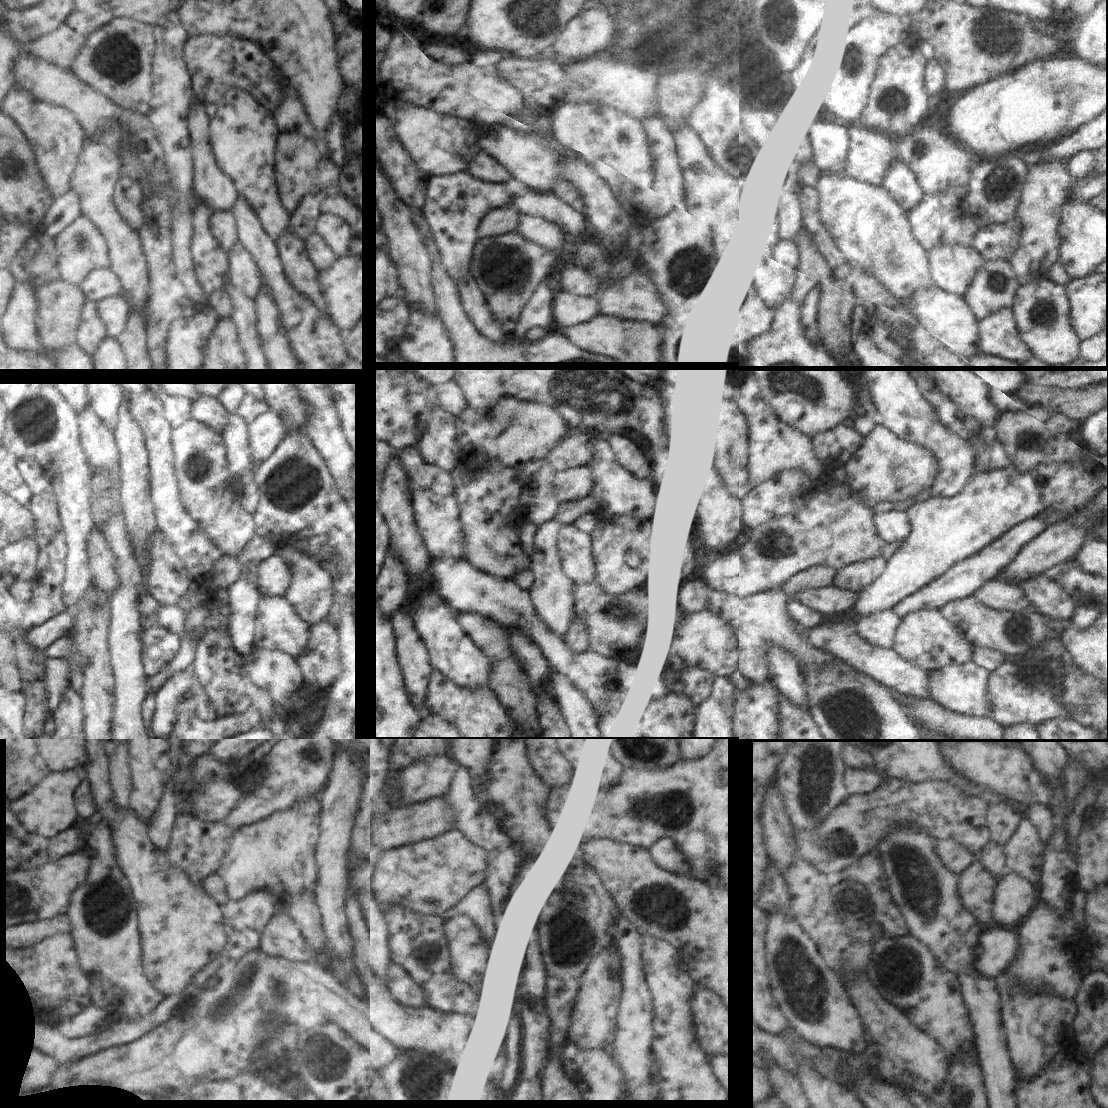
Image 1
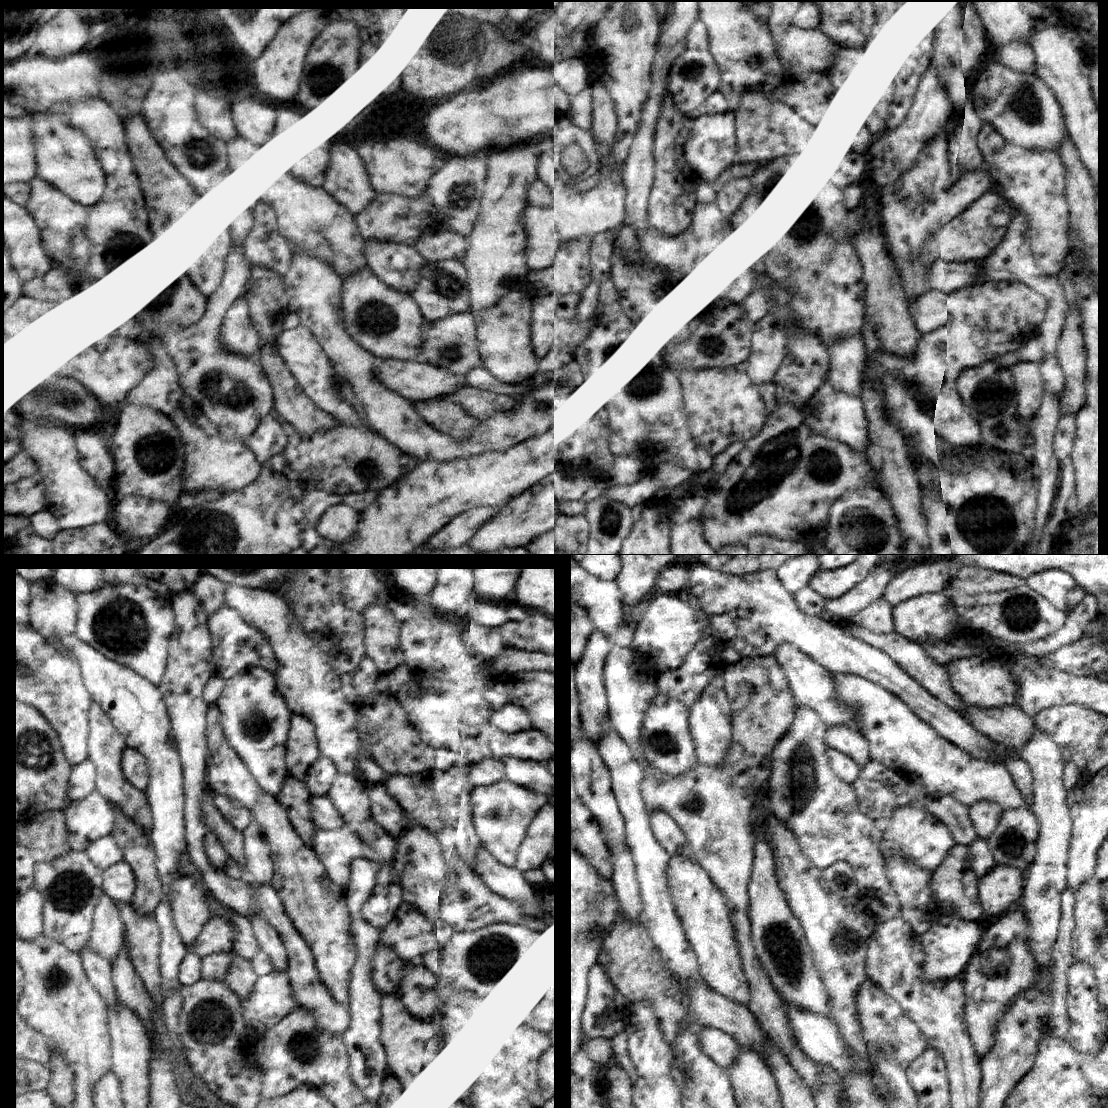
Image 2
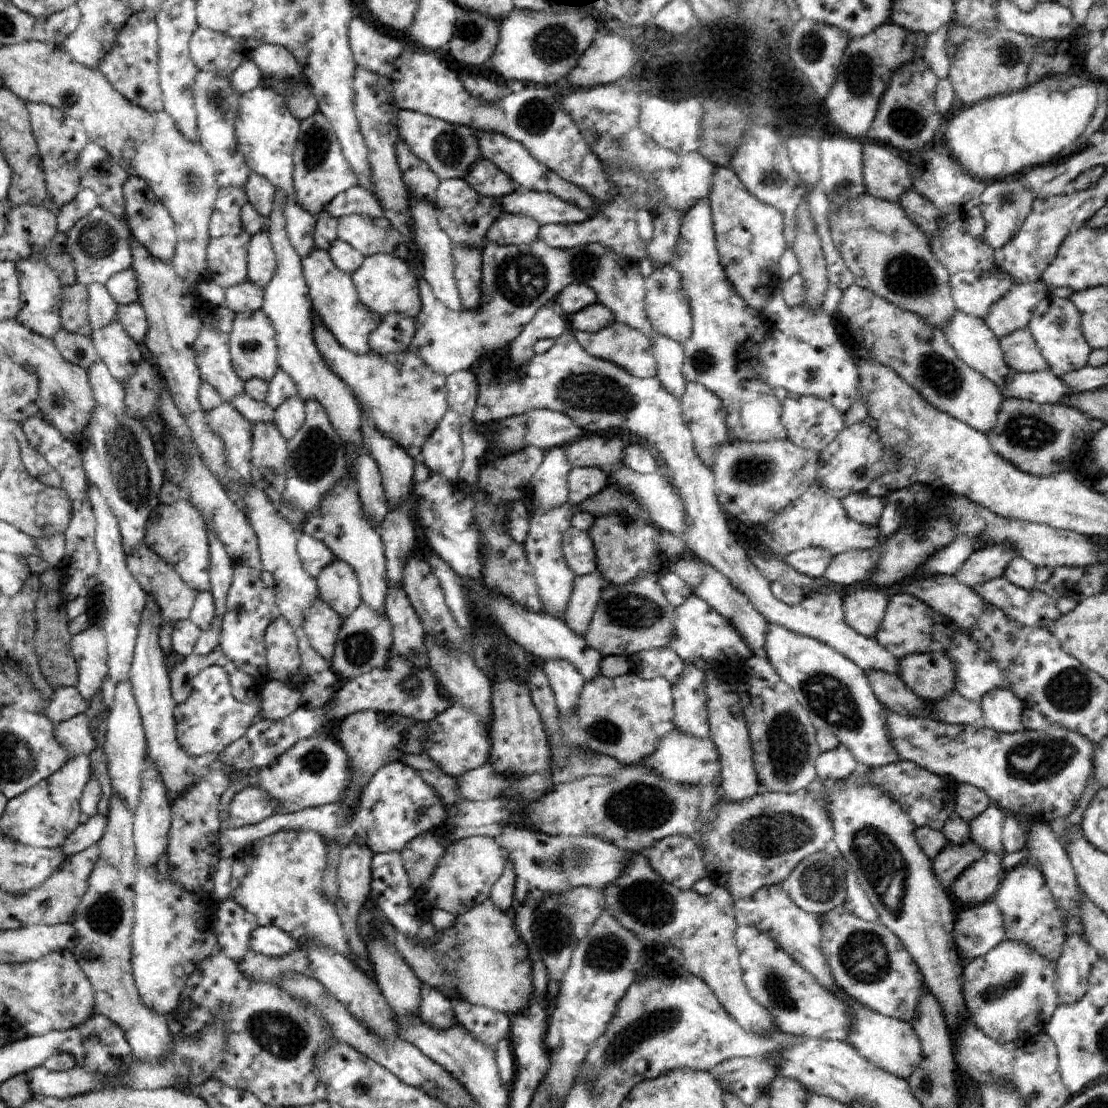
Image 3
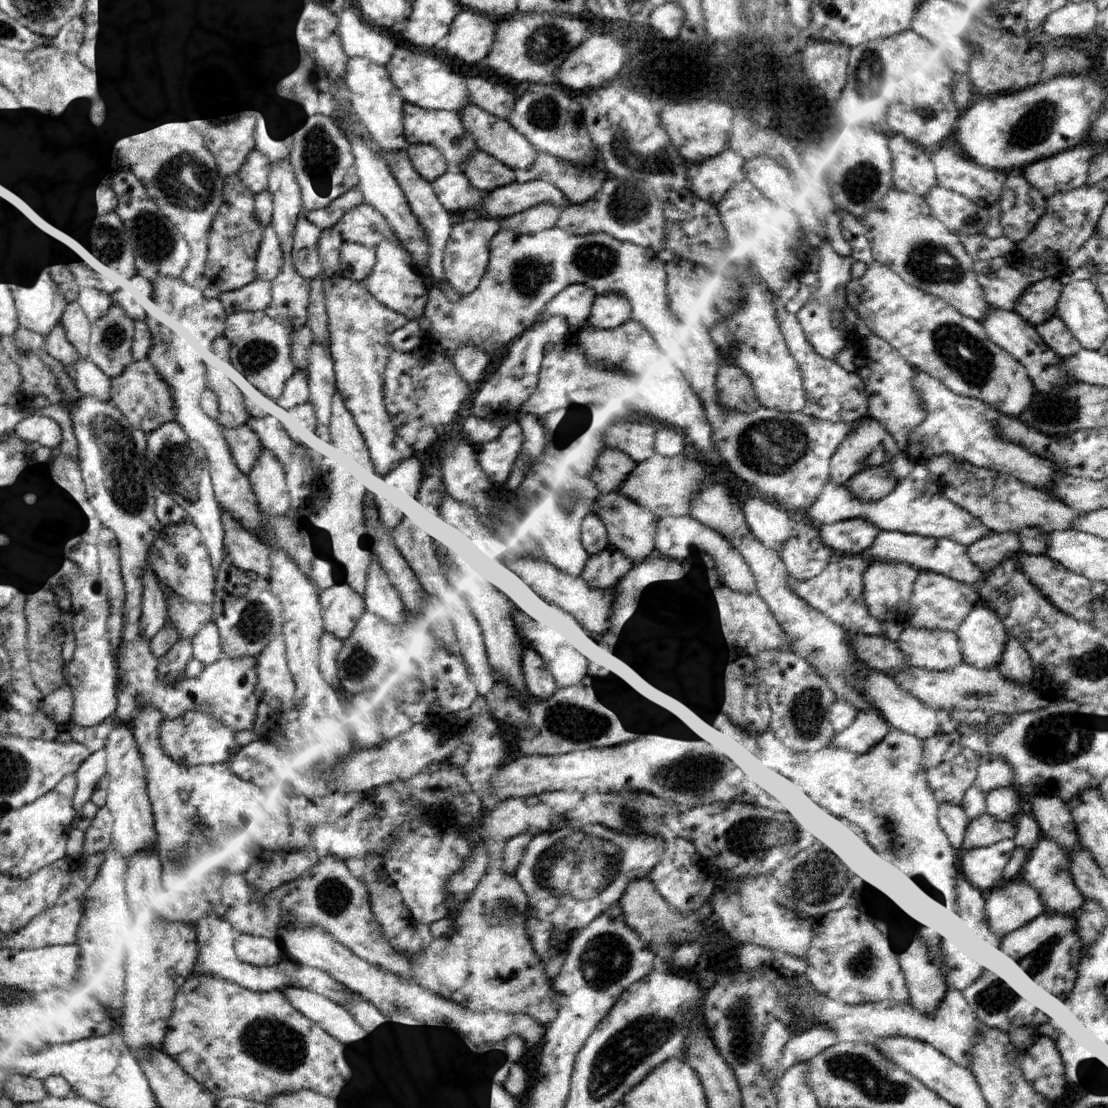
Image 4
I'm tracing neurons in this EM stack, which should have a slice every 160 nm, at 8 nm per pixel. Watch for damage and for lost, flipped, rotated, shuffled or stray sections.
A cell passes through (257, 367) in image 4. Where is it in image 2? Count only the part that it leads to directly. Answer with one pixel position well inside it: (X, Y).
(217, 937)

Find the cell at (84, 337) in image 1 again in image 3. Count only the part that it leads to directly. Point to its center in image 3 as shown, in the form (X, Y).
(102, 308)

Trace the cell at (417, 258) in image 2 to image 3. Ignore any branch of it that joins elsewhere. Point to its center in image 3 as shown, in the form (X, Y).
(974, 293)

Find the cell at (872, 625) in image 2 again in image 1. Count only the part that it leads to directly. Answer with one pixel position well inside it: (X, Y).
(880, 628)

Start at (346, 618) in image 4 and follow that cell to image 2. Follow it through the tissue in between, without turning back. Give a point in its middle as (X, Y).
(848, 12)

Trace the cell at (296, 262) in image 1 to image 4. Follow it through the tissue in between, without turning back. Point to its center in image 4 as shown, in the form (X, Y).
(359, 330)

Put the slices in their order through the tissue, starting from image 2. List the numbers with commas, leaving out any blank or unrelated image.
2, 1, 3, 4

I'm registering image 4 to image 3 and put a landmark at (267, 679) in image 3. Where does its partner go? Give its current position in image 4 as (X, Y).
(255, 694)

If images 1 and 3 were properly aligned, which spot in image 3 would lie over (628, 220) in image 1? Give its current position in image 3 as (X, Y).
(633, 227)

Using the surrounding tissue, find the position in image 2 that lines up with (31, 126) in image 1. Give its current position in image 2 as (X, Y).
(49, 701)

